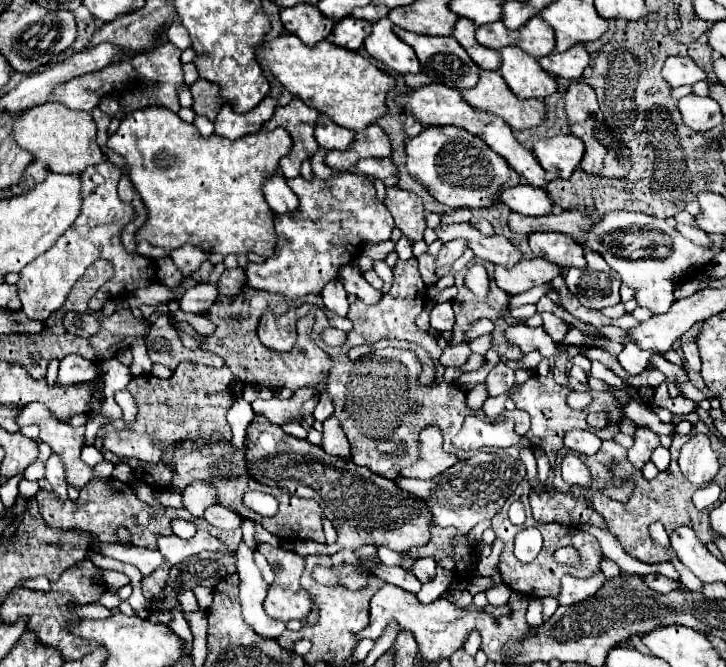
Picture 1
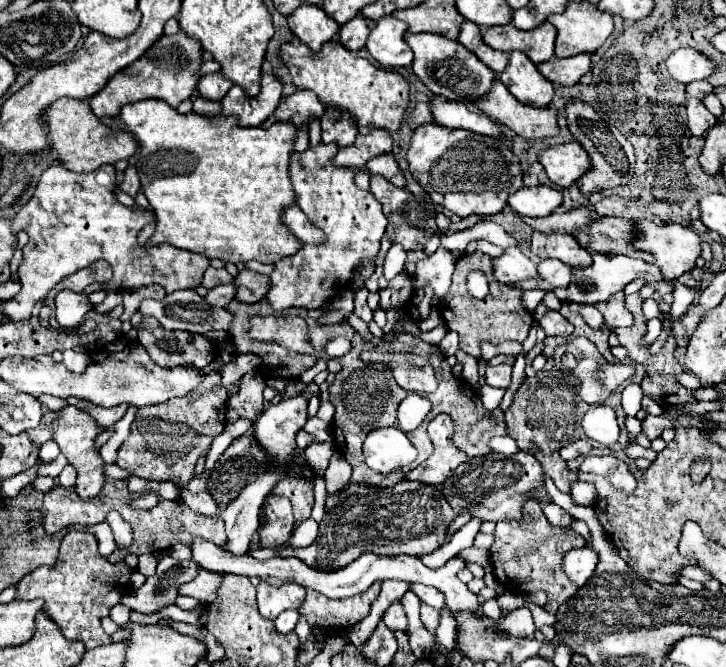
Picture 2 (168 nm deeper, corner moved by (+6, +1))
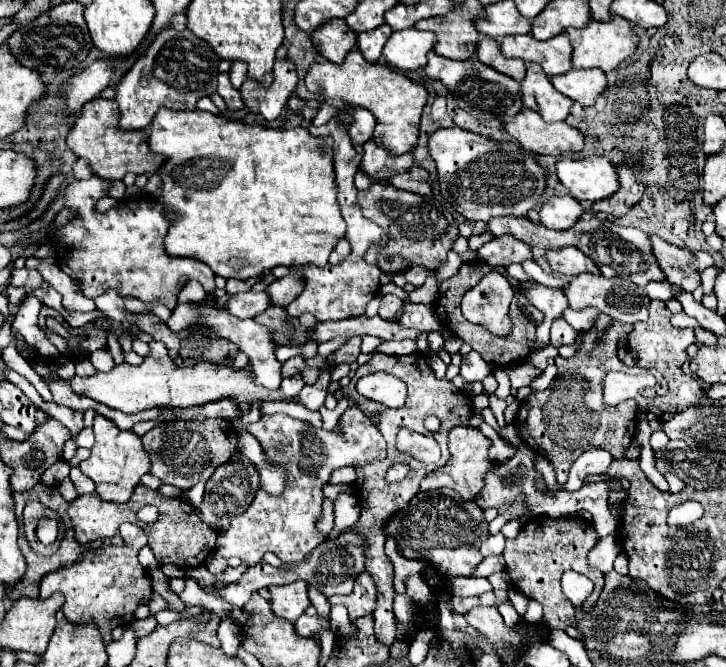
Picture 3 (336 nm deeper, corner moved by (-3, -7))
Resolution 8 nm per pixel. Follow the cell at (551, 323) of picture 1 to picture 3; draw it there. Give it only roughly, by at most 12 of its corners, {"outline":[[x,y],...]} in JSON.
{"outline":[[557,319],[551,325],[551,345],[571,345],[577,331]]}

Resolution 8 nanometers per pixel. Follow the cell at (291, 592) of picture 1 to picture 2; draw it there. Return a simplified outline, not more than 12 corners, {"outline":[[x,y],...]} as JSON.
{"outline":[[298,583],[258,585],[258,609],[276,619],[298,609],[306,589]]}

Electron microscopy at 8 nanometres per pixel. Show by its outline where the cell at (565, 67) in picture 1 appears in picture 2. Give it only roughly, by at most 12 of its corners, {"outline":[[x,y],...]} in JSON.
{"outline":[[590,55],[552,57],[538,71],[552,83],[574,85],[590,71]]}

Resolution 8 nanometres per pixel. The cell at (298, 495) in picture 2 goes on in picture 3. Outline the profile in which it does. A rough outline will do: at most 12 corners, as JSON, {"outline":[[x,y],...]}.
{"outline":[[323,501],[323,519],[319,529],[323,533],[333,531],[333,501]]}

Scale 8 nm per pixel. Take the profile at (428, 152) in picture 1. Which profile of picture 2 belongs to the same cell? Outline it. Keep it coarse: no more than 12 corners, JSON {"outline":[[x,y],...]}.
{"outline":[[436,123],[406,161],[458,217],[496,215],[522,187],[500,139]]}

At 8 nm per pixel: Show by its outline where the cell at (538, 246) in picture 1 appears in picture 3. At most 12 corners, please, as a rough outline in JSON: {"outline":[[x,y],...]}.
{"outline":[[577,247],[547,251],[555,273],[575,277],[599,273]]}

